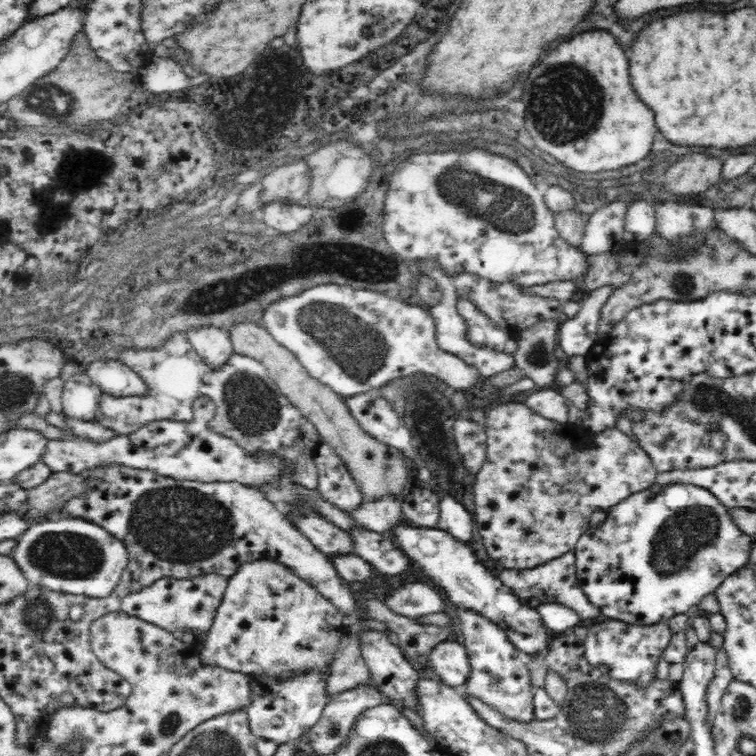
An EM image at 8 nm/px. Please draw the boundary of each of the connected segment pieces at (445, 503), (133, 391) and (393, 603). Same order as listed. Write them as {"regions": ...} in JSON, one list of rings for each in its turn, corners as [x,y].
{"regions":[[[[442,498],[440,505],[439,530],[450,533],[458,540],[470,540],[475,533],[475,523],[470,504],[458,503],[454,498]]],[[[90,358],[85,362],[84,372],[104,394],[112,396],[145,395],[148,385],[129,366],[118,360]]],[[[420,581],[407,583],[392,591],[384,599],[384,605],[392,612],[412,620],[446,610],[446,601],[440,596],[440,590]]]]}

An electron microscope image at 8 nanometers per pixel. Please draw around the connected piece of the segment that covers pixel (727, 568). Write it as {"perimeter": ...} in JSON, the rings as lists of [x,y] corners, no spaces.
{"perimeter":[[[655,483],[608,510],[608,518],[600,528],[581,534],[574,550],[578,584],[606,620],[640,626],[668,622],[698,605],[728,576],[748,565],[753,540],[736,526],[727,506],[705,488]]]}

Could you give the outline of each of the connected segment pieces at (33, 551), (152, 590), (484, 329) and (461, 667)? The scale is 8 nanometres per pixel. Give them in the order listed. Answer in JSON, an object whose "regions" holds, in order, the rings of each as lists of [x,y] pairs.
{"regions":[[[[62,516],[58,520],[46,519],[45,522],[34,523],[22,533],[17,543],[10,556],[30,584],[50,590],[64,590],[66,594],[84,594],[90,598],[104,598],[110,594],[110,590],[114,590],[129,563],[128,550],[120,539],[112,536],[99,524],[75,517]]],[[[202,574],[190,580],[176,580],[168,576],[156,579],[149,586],[126,594],[121,600],[121,610],[131,616],[136,616],[145,622],[150,622],[174,635],[174,638],[191,645],[198,646],[216,617],[216,608],[228,586],[228,578],[222,574]]],[[[459,298],[457,311],[466,321],[466,326],[469,327],[466,336],[470,341],[479,346],[496,348],[498,351],[504,349],[507,353],[514,354],[517,349],[515,335],[506,327],[496,325],[476,307],[476,304],[470,300]]],[[[454,640],[436,644],[426,660],[426,673],[435,676],[444,684],[460,689],[470,676],[466,647]]]]}

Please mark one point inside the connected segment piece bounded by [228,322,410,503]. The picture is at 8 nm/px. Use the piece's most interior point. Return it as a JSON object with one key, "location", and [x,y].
{"location":[379,471]}

